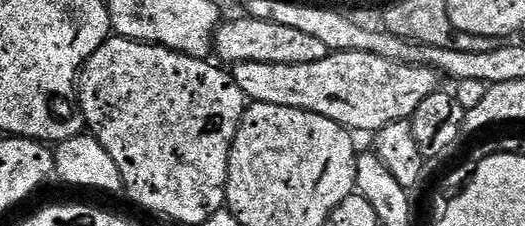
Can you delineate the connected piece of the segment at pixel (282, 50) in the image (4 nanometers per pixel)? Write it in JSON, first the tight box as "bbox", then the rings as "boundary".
{"bbox":[213,17,331,65],"boundary":[[[242,17],[226,24],[220,24],[213,40],[219,55],[218,60],[224,64],[239,61],[261,61],[263,65],[279,63],[314,63],[325,60],[331,51],[320,39],[313,38],[297,28],[286,28],[271,21]]]}

